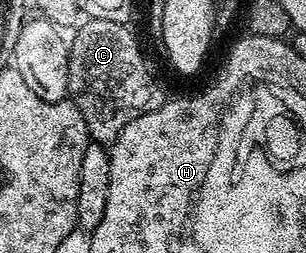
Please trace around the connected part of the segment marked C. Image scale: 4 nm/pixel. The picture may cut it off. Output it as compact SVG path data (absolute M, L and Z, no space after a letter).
M86 18L84 22L72 32L73 39L71 35L69 43L68 98L77 106L79 113L83 113L90 140L102 145L112 145L128 122L164 105L167 92L157 84L157 79L133 36L132 26L91 18Z

